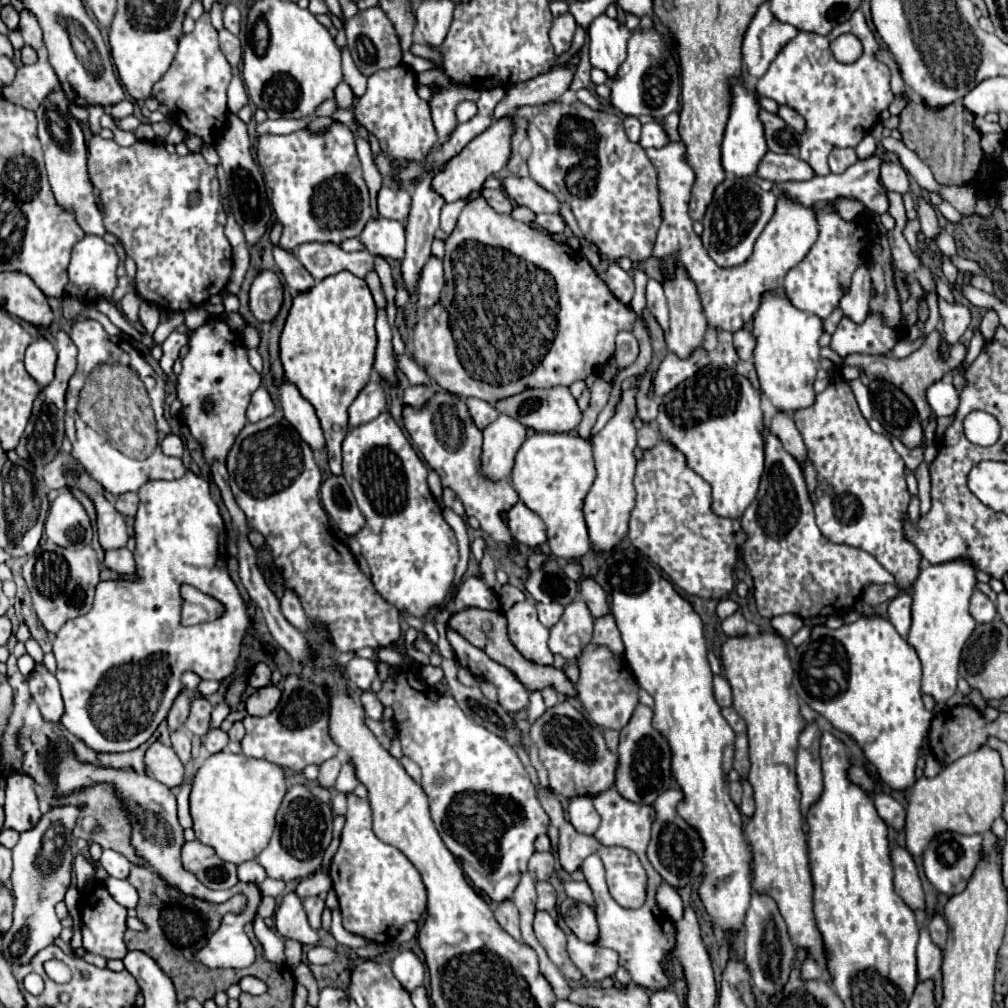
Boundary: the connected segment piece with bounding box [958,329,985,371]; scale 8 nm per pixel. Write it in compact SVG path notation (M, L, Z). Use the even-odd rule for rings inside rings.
M979 329L974 331L974 335L970 341L968 353L966 355L966 358L964 362L958 367L958 371L961 371L962 368L966 368L966 366L969 366L981 353L983 350L985 341L983 339L983 336Z

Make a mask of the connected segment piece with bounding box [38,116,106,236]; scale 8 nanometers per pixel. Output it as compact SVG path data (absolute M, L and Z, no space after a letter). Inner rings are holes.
M70 116L68 118L68 134L70 134L70 144L68 144L68 150L60 148L54 138L50 136L48 128L46 128L46 120L44 124L40 126L38 130L40 134L40 142L42 142L42 148L44 148L44 160L46 160L46 170L48 170L48 180L50 180L50 186L52 186L52 192L54 192L54 198L58 202L60 208L64 208L66 212L72 212L76 216L76 222L78 226L86 232L86 234L94 234L94 236L104 236L106 230L104 230L104 224L102 224L102 214L98 210L98 204L96 204L96 198L94 198L94 184L88 176L88 150L86 150L86 144L84 144L84 134L82 134L82 128L80 124Z

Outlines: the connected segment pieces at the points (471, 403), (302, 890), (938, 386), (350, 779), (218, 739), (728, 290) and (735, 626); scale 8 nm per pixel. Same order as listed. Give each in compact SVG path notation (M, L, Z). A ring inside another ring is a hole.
M468 398L466 406L468 406L470 416L472 416L472 420L476 422L478 428L484 428L484 426L488 426L490 422L494 422L498 418L496 406L492 406L490 402L484 402L480 398Z
M316 874L312 878L306 878L298 884L296 888L296 894L300 898L306 898L306 896L318 896L320 892L328 892L332 888L332 882L326 874Z
M946 374L927 390L927 401L936 416L952 416L959 406L959 393L953 385L953 376Z
M346 762L346 764L342 766L342 770L340 770L340 776L338 776L338 780L336 780L334 788L336 788L338 792L348 794L348 792L354 792L356 784L358 784L358 780L356 780L354 768L352 768L352 764L350 764L350 762Z
M210 730L206 736L204 736L204 748L208 754L216 754L216 752L222 752L224 748L228 746L228 734L224 730Z
M670 142L664 148L648 148L648 158L658 170L658 190L660 190L660 206L662 206L662 226L658 230L654 256L660 258L664 254L676 254L678 264L686 270L692 282L698 288L704 316L710 328L736 332L740 330L758 310L760 296L764 290L772 290L780 286L786 272L798 266L812 244L818 238L818 218L812 206L804 206L792 198L780 196L776 202L776 212L760 238L754 244L752 256L734 268L720 268L704 250L700 236L692 230L692 218L688 216L688 202L694 186L694 170L682 160L684 144Z
M738 610L736 614L732 614L726 620L722 620L722 630L728 636L738 636L738 638L744 636L746 634L746 620L742 618L742 612Z

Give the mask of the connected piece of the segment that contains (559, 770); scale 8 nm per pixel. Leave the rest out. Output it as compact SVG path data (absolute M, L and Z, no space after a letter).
M570 702L548 708L530 728L530 738L540 750L540 760L548 770L550 788L564 796L598 796L614 786L618 754L610 752L598 726L590 724Z

